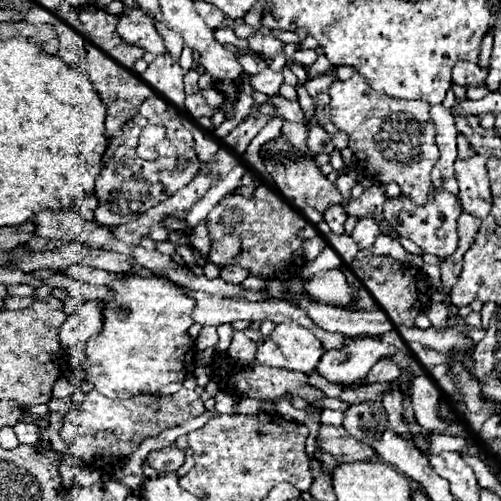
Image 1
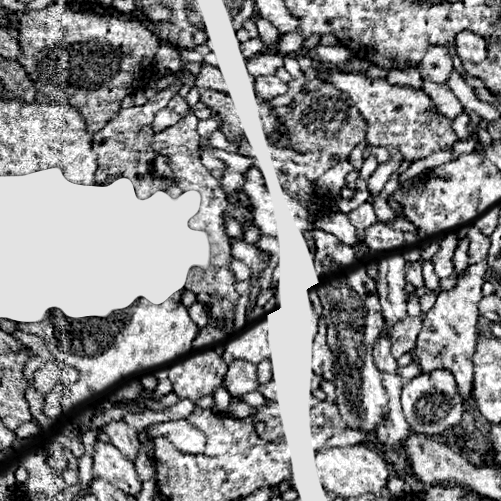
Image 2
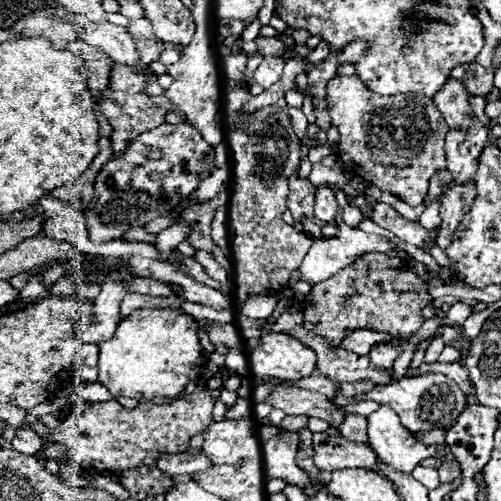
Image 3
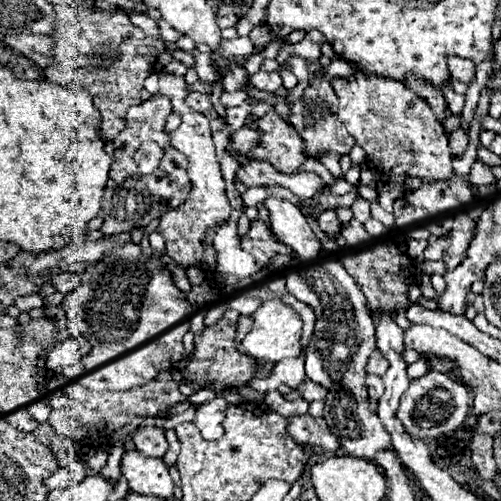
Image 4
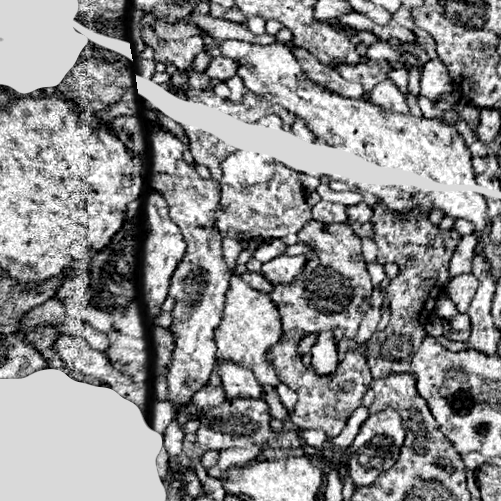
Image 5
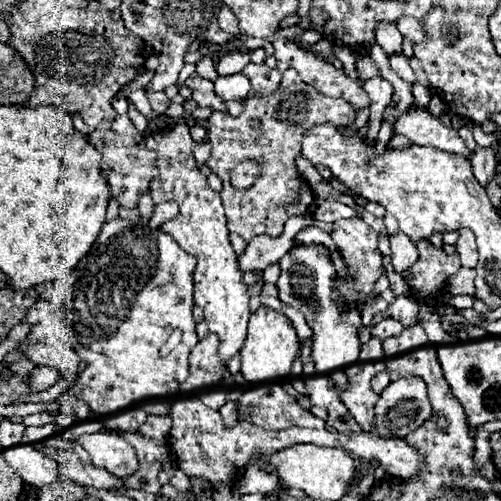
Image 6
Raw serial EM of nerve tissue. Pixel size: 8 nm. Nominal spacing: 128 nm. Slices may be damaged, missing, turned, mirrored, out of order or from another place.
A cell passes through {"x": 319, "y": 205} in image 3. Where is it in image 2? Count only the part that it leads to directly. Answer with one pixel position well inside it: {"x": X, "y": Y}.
{"x": 379, "y": 237}

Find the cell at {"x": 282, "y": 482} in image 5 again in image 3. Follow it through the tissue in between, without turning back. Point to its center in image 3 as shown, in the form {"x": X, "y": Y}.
{"x": 369, "y": 500}

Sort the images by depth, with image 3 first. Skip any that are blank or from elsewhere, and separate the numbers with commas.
3, 1, 4, 2, 6, 5

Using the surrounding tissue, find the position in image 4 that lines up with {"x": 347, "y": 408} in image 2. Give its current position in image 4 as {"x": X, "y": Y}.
{"x": 333, "y": 419}

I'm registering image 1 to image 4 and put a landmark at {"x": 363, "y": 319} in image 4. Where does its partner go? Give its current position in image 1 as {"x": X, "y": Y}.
{"x": 376, "y": 324}

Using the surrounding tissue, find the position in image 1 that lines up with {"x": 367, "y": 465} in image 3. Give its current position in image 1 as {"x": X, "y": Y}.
{"x": 387, "y": 461}

